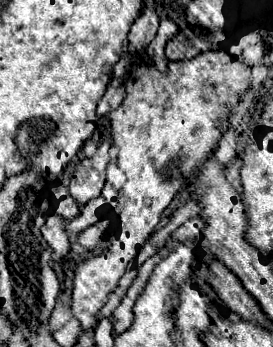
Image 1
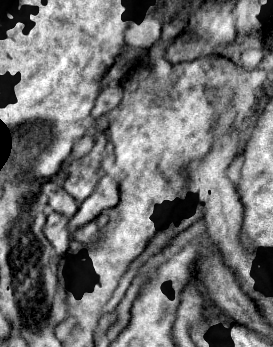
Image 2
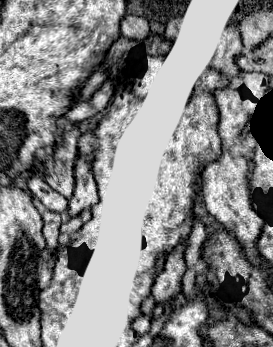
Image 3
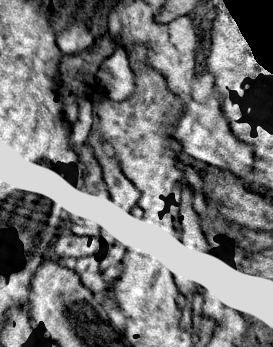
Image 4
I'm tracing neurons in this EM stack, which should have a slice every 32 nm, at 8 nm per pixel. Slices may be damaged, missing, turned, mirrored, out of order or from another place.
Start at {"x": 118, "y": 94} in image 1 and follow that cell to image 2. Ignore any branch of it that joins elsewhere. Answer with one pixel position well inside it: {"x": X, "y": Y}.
{"x": 110, "y": 98}

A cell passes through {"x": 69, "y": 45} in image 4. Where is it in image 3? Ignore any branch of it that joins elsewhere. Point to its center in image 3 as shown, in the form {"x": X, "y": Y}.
{"x": 132, "y": 28}

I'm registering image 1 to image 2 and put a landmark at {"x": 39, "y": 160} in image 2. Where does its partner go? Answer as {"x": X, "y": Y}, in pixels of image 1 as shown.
{"x": 46, "y": 156}

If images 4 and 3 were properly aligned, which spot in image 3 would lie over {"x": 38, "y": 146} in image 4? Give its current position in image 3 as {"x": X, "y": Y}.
{"x": 19, "y": 100}

